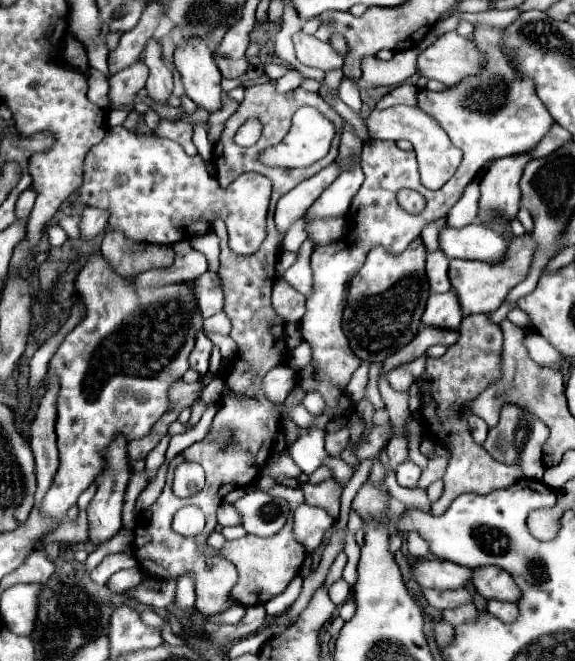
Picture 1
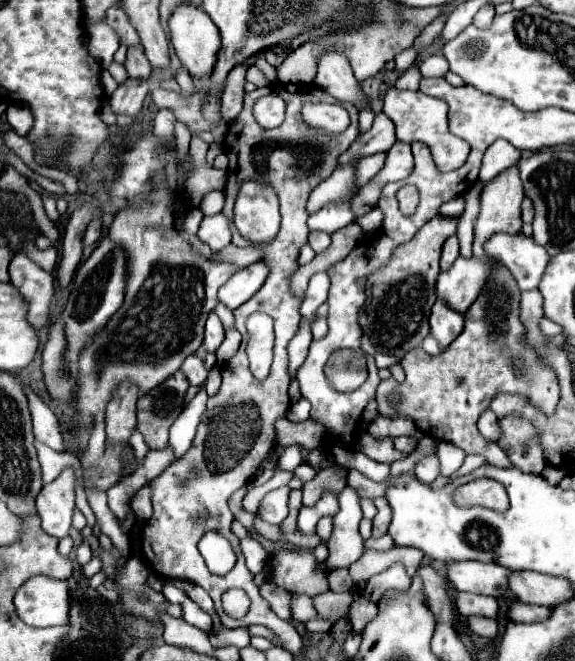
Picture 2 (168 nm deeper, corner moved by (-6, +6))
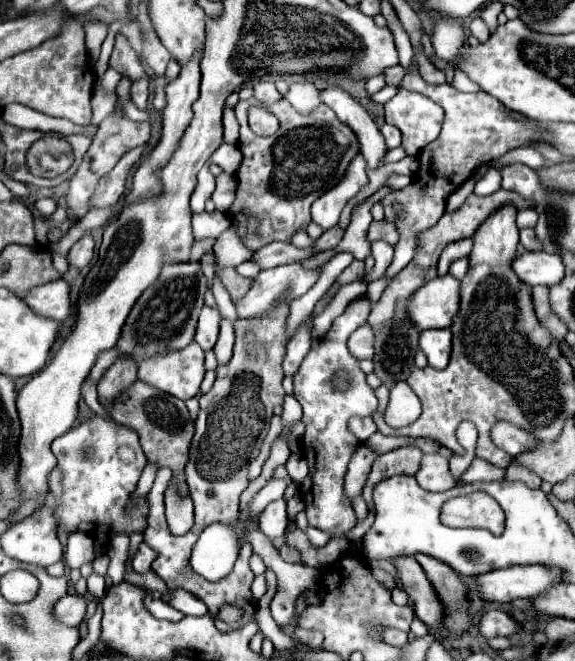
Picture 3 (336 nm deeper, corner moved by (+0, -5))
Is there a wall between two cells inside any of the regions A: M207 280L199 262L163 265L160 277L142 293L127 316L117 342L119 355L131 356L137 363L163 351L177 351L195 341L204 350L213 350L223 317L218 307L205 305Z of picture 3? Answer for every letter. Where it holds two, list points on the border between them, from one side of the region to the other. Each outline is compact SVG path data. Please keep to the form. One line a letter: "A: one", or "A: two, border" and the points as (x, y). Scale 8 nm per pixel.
A: two, border (205, 305), (199, 311), (193, 335), (194, 340)

